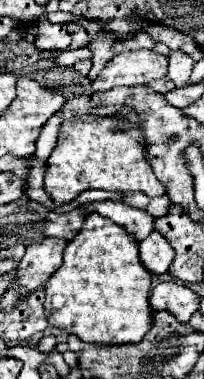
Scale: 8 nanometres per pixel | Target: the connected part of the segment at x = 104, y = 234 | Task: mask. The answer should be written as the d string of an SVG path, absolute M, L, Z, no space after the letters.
M100 213L88 215L84 229L64 249L64 261L44 289L50 325L74 333L86 343L138 343L152 327L152 273L142 265L132 235Z

